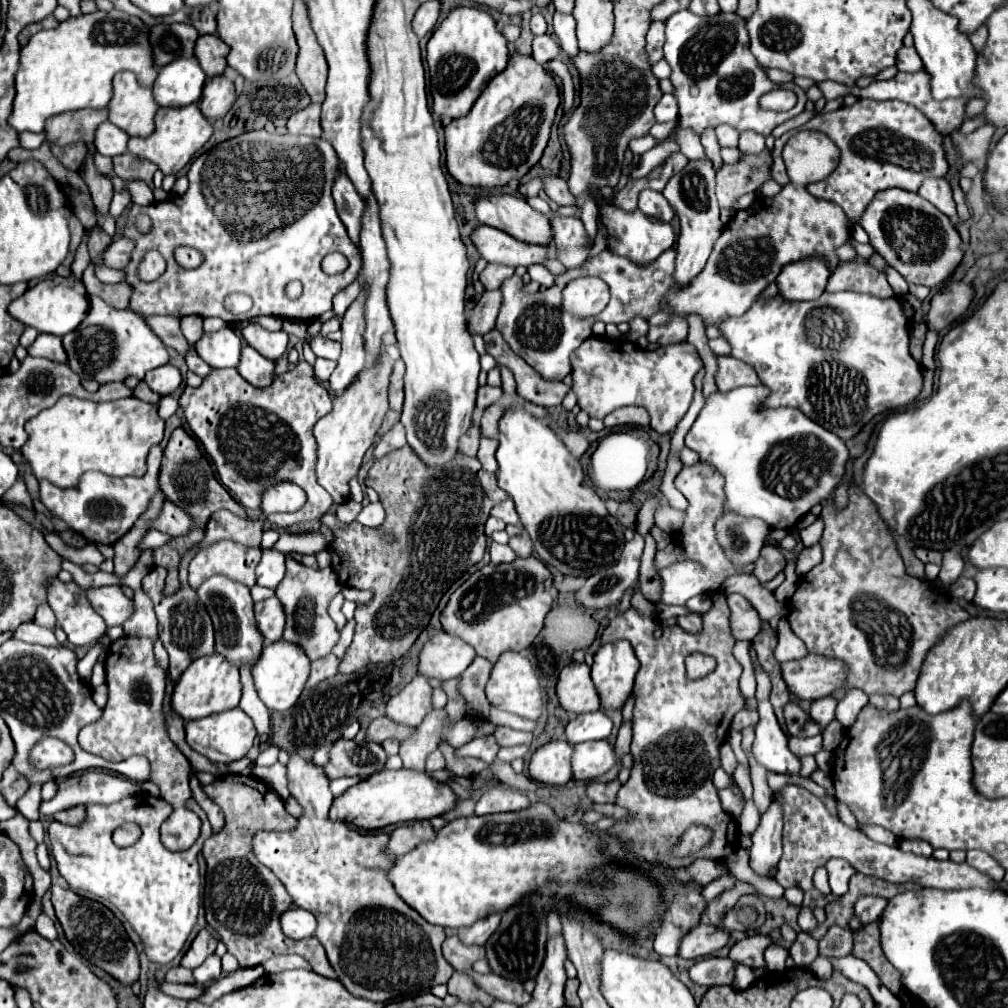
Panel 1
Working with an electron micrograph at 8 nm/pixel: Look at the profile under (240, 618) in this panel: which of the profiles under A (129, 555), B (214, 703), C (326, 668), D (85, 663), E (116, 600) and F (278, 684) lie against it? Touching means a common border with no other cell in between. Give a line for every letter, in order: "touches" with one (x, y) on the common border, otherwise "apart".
A: apart
B: touches (227, 658)
C: apart
D: apart
E: apart
F: touches (259, 655)

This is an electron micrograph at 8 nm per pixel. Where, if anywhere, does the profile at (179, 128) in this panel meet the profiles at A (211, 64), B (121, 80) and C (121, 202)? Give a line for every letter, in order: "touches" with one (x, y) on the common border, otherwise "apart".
A: apart
B: touches (152, 131)
C: apart

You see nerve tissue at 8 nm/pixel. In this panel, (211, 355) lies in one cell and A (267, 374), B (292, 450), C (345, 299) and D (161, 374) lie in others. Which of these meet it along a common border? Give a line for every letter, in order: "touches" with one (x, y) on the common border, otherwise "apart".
A: touches (240, 357)
B: touches (224, 367)
C: apart
D: apart

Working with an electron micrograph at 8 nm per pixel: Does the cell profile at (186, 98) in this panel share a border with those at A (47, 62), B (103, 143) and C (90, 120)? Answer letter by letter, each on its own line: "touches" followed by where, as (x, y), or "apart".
A: touches (155, 78)
B: apart
C: apart

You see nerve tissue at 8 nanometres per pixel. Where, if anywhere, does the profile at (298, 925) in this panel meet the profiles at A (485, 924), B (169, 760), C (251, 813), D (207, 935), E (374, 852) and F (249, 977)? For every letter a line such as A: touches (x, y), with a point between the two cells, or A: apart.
A: apart
B: apart
C: touches (287, 935)
D: apart
E: touches (311, 913)
F: apart

